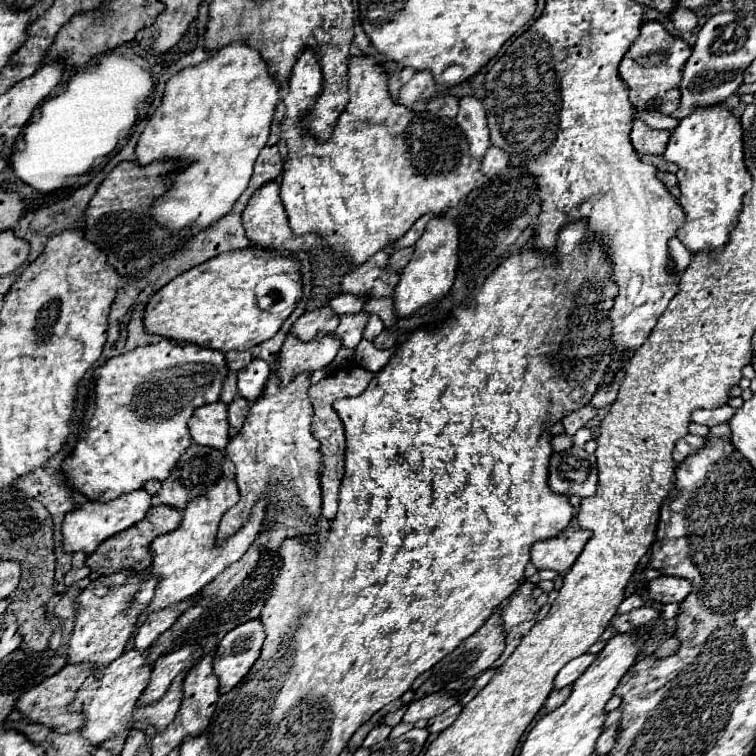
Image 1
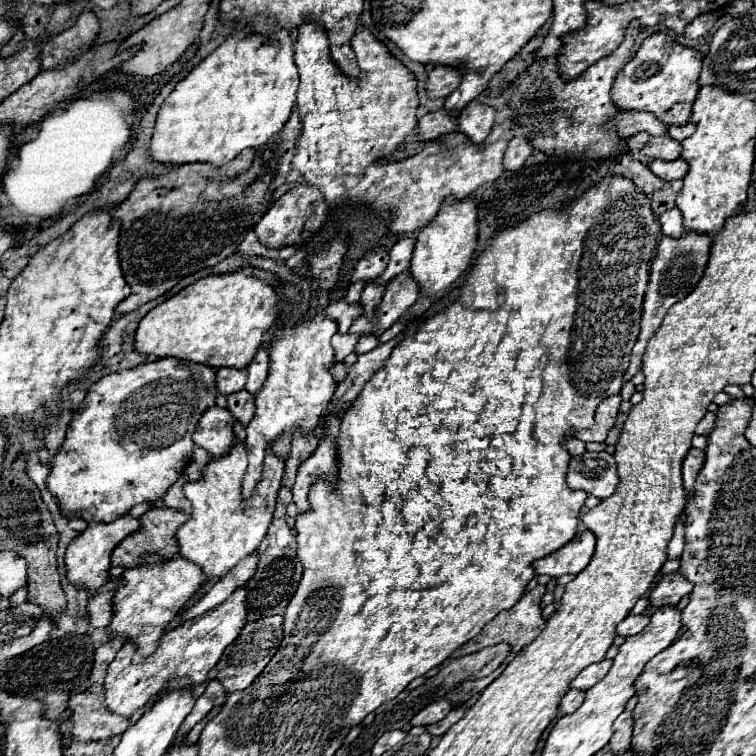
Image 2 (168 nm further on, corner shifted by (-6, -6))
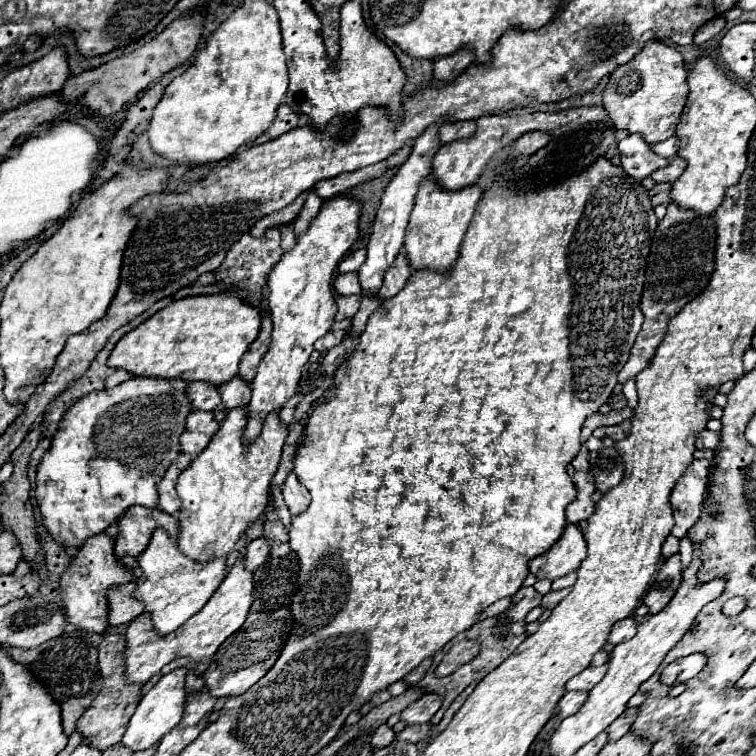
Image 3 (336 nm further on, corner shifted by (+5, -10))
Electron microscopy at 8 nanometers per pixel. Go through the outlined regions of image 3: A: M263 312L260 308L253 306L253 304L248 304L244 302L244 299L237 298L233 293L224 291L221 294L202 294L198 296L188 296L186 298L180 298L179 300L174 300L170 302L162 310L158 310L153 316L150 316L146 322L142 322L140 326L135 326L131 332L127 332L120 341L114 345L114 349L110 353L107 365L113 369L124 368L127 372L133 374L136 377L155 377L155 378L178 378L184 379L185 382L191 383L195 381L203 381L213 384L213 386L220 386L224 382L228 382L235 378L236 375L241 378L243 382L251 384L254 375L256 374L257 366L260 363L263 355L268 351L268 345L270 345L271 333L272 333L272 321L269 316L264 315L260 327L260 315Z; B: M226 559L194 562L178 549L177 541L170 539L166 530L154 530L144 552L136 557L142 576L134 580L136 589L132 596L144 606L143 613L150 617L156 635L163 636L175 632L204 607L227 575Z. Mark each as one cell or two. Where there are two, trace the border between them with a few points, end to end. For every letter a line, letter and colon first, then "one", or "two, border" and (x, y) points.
A: two, border (260, 327), (256, 337), (238, 362), (237, 375)
B: one

